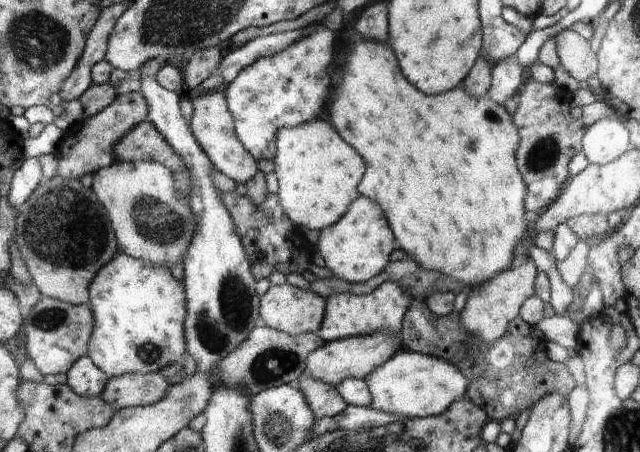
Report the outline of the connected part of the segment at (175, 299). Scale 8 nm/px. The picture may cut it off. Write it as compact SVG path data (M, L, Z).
M118 253L106 263L94 277L88 289L89 307L93 312L94 331L88 341L88 353L80 357L67 372L67 385L82 397L88 399L100 396L110 378L120 375L160 372L164 367L177 362L186 353L184 323L186 321L186 293L181 281L176 280L164 265L156 267L142 259Z

